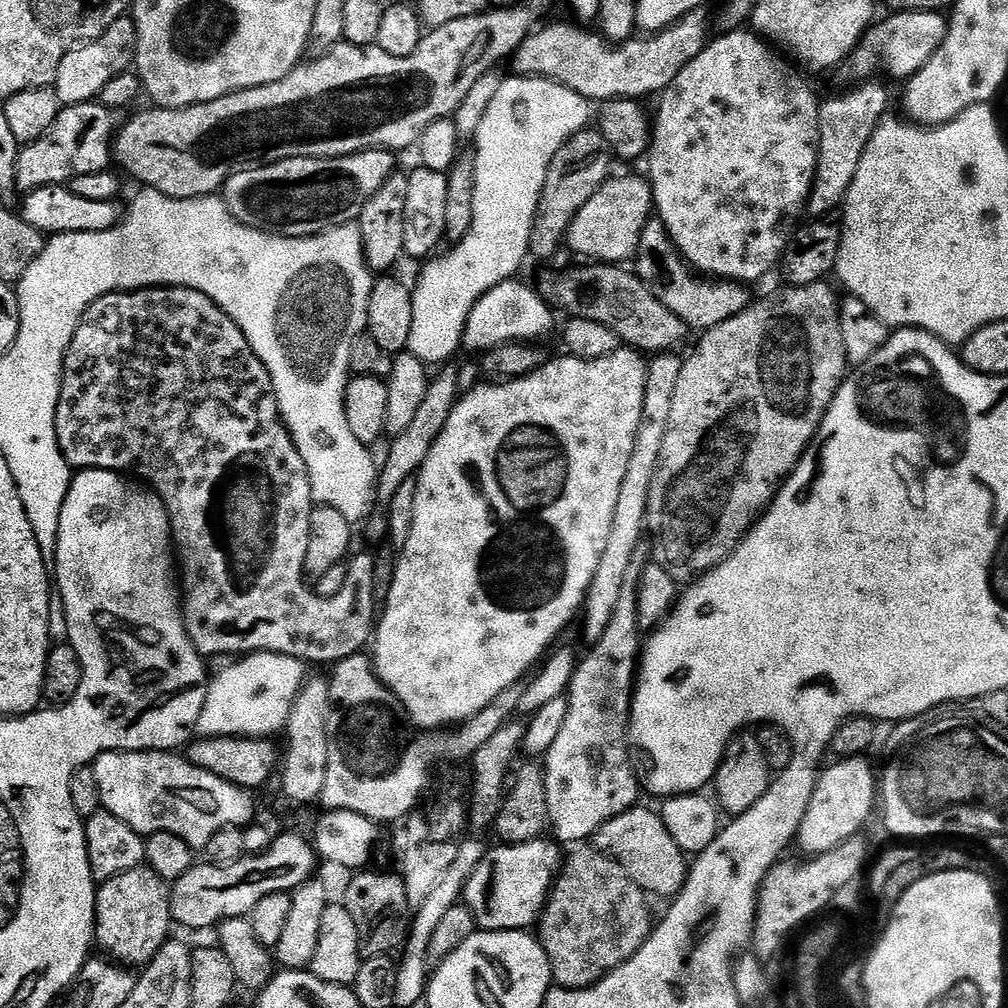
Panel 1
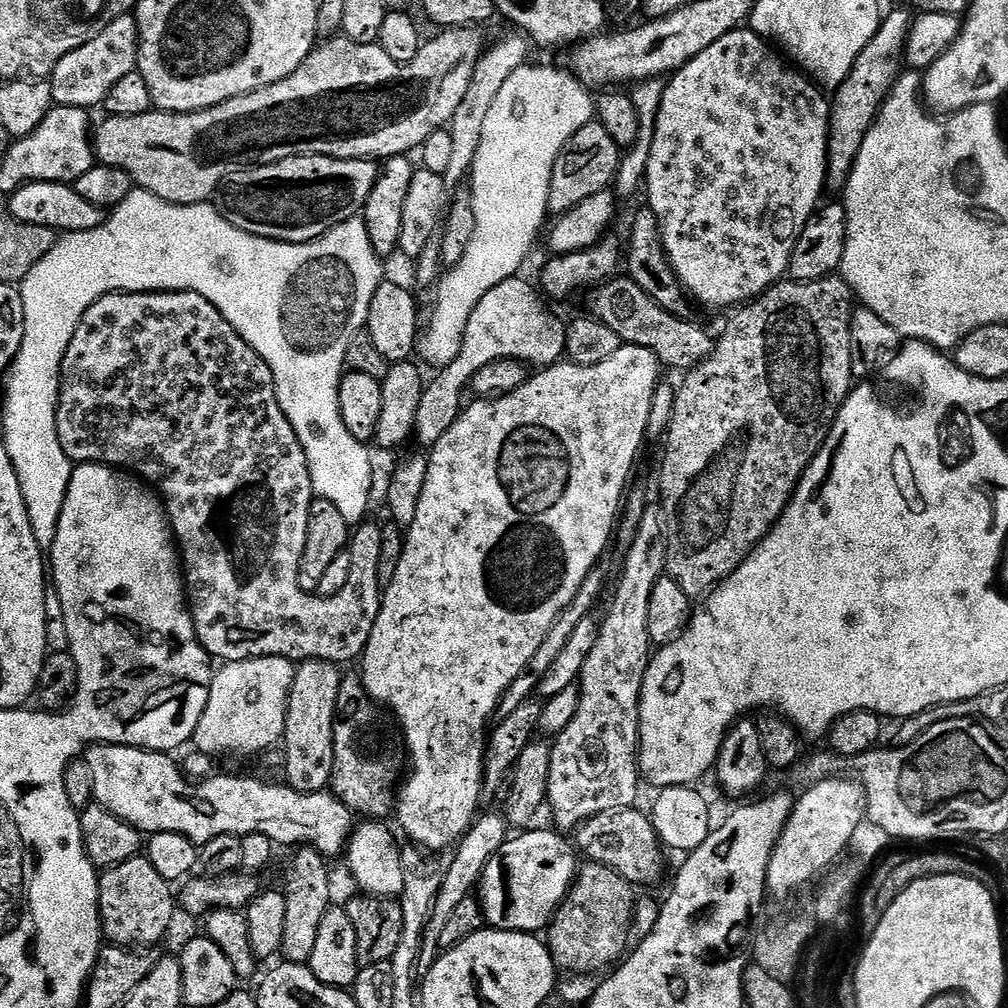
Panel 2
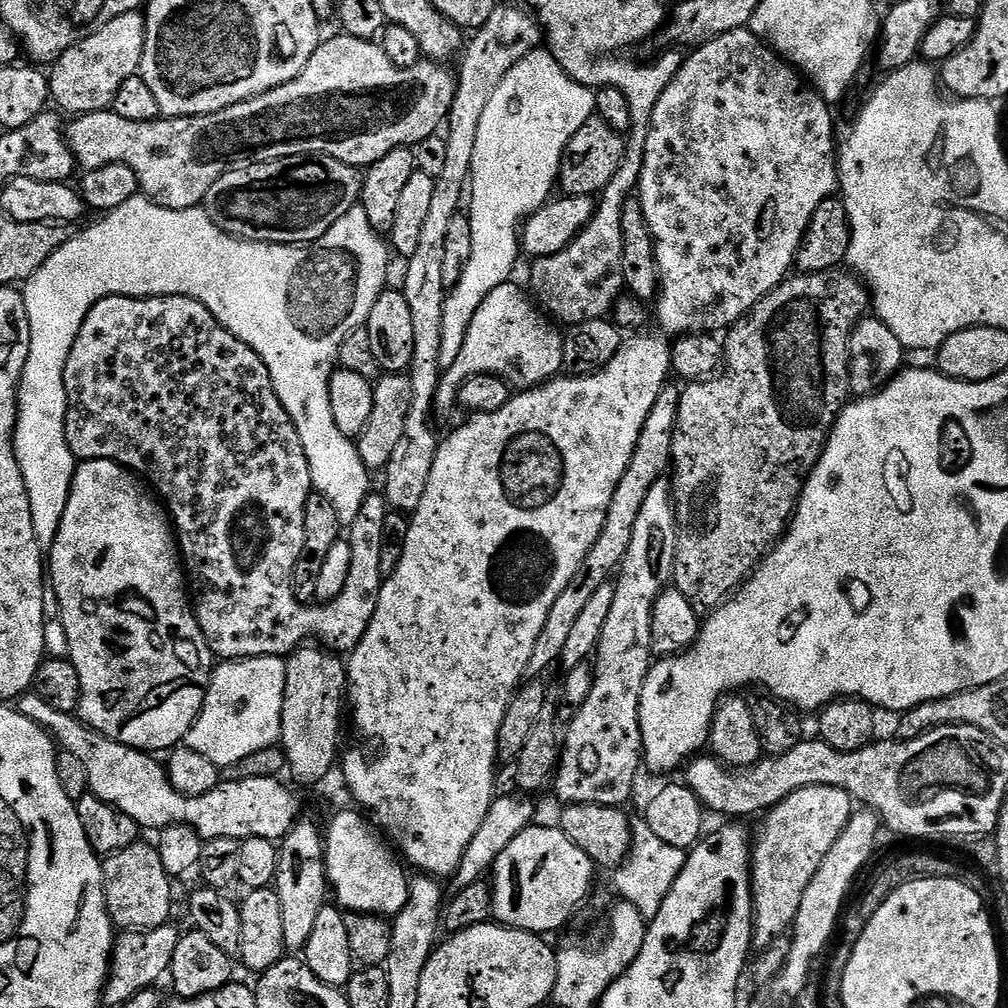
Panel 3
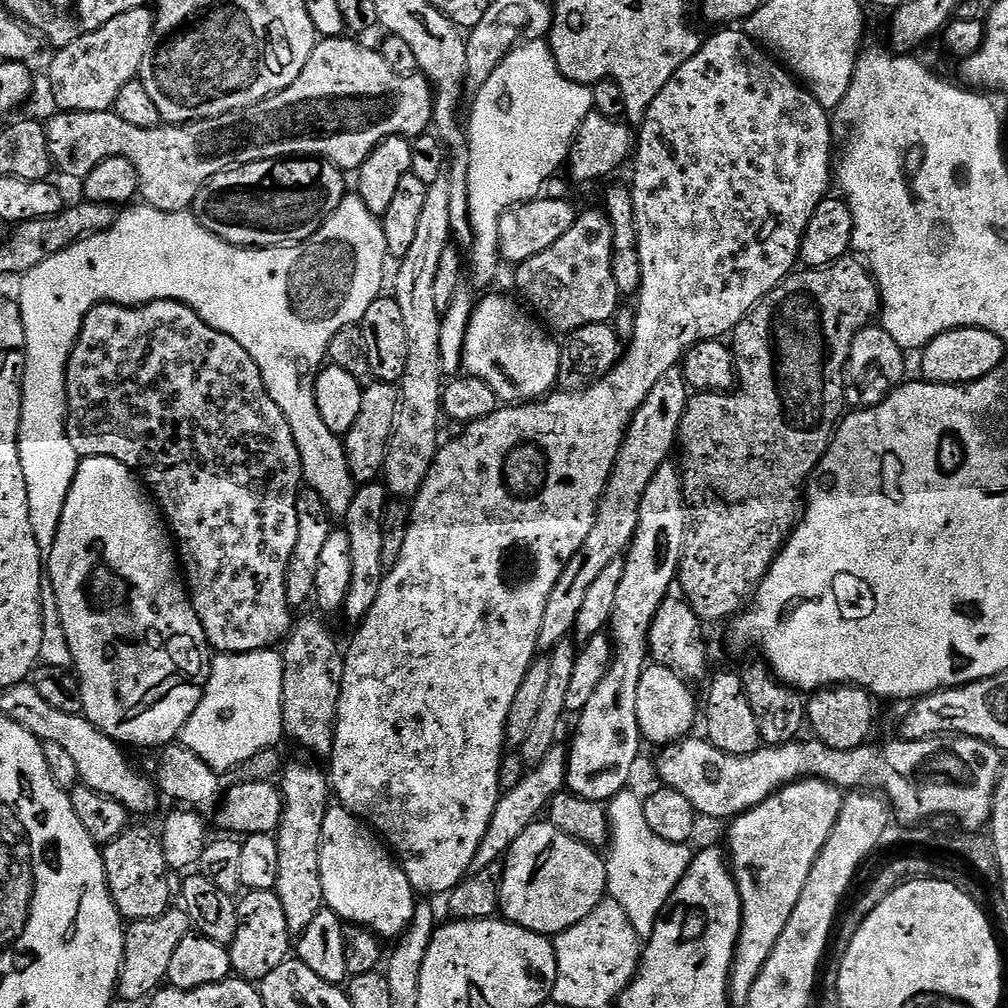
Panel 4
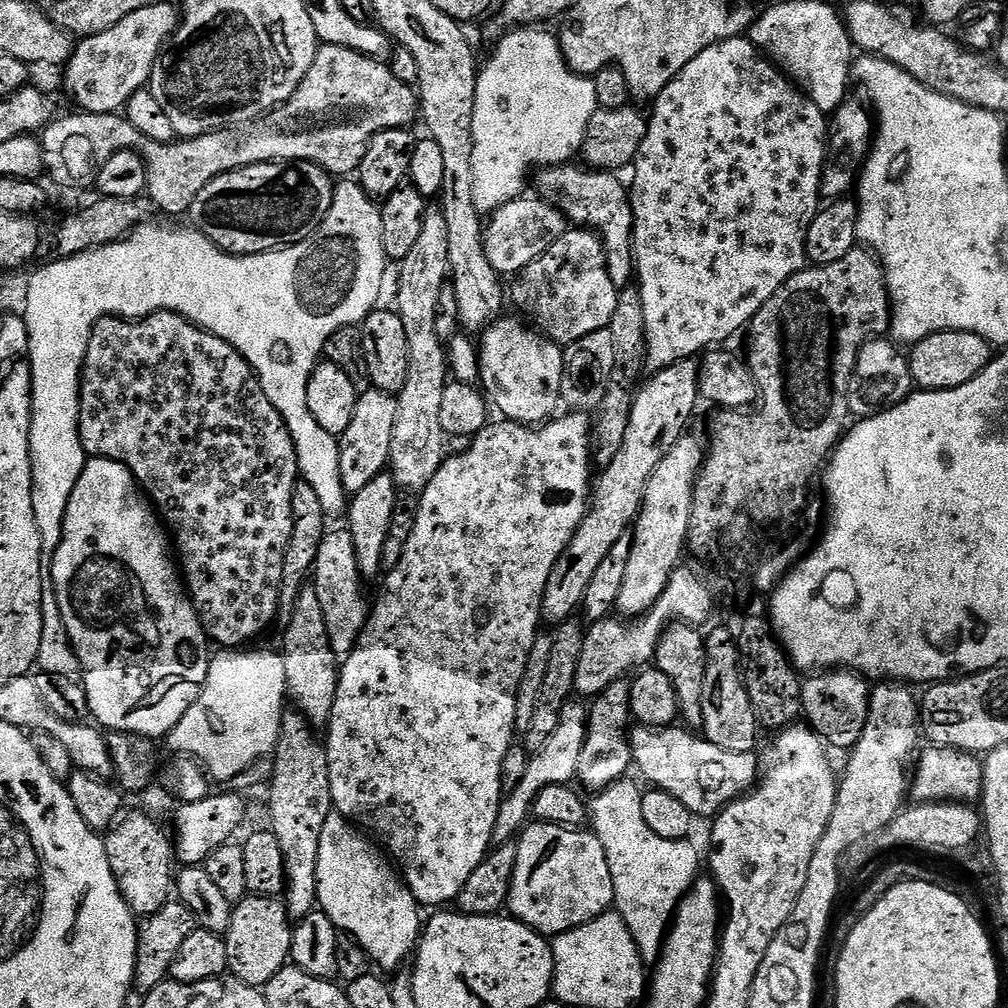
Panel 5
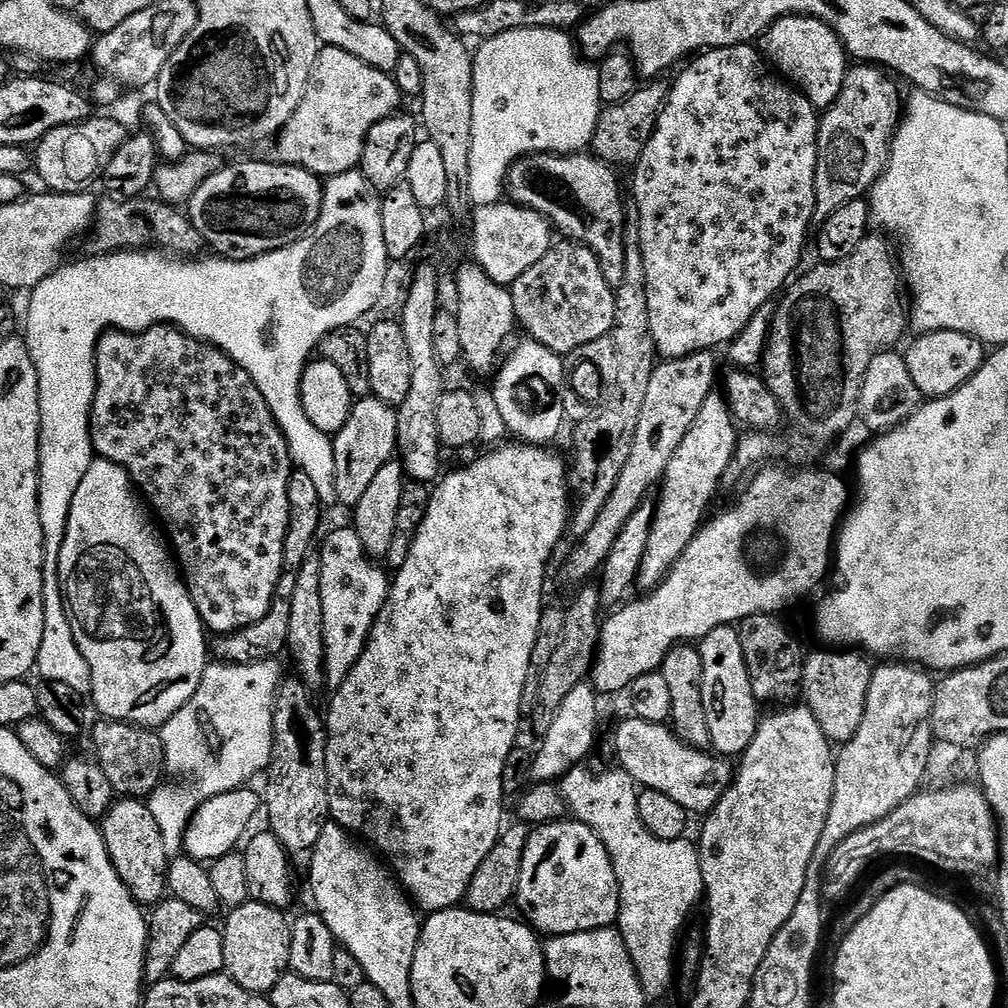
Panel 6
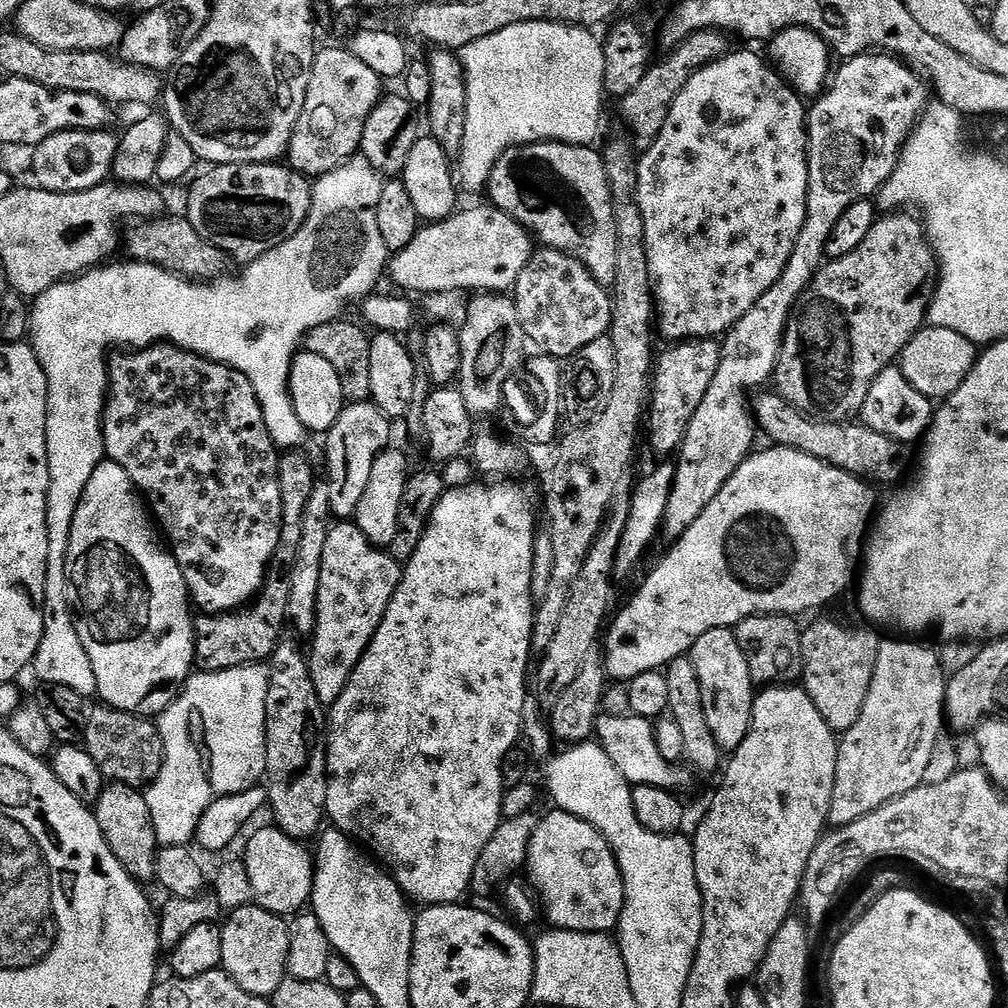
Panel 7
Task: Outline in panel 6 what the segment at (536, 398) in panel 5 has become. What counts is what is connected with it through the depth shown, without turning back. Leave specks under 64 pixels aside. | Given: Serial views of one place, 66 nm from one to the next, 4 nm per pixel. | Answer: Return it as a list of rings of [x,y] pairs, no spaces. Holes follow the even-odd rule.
[[[524,338],[524,341],[512,353],[510,352],[503,357],[491,381],[493,382],[491,403],[496,404],[498,410],[502,410],[502,422],[506,422],[509,433],[517,441],[537,446],[549,445],[549,441],[559,434],[560,427],[564,424],[565,361],[560,354],[531,338]],[[531,380],[544,387],[544,412],[527,412],[523,402],[520,401],[520,387],[530,383]]]

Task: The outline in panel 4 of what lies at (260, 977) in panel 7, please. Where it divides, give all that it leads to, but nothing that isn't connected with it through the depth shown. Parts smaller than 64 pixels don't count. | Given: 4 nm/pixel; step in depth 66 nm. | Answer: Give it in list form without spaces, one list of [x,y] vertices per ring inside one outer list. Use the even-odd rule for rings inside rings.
[[[275,891],[248,892],[245,897],[237,903],[238,934],[234,934],[234,942],[227,945],[227,950],[233,973],[241,980],[259,982],[289,959],[294,948],[294,933],[286,926],[286,913]]]

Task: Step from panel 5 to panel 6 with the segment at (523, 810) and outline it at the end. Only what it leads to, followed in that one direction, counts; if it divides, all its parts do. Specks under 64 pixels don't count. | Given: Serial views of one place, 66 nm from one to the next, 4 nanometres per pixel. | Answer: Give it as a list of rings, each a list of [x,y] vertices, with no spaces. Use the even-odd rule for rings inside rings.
[[[591,683],[574,686],[570,695],[558,705],[550,730],[539,741],[540,749],[532,760],[532,780],[536,782],[559,782],[572,768],[581,767],[596,744],[600,732],[600,704],[598,693]]]

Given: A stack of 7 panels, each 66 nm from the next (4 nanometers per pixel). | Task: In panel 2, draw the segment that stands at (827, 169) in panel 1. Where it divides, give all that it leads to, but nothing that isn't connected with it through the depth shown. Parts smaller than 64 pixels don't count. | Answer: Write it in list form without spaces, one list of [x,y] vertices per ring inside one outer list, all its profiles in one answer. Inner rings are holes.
[[[892,12],[881,19],[878,34],[870,38],[866,50],[858,54],[858,62],[850,70],[850,74],[834,90],[836,97],[830,100],[830,115],[828,117],[828,179],[829,189],[843,189],[848,183],[852,167],[862,148],[862,142],[876,121],[880,107],[888,100],[890,90],[896,80],[902,75],[902,60],[908,46],[908,35],[912,29],[913,13]],[[909,12],[909,13],[908,13]],[[900,56],[900,60],[899,60]],[[901,64],[901,68],[900,68]]]

